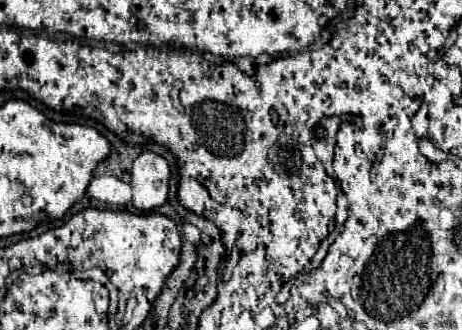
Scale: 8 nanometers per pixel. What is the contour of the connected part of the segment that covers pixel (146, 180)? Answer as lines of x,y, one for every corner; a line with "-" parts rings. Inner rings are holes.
144,151
136,157
130,173
132,173
130,185
132,185
134,207
142,211
150,211
166,201
172,167
164,157
152,151

